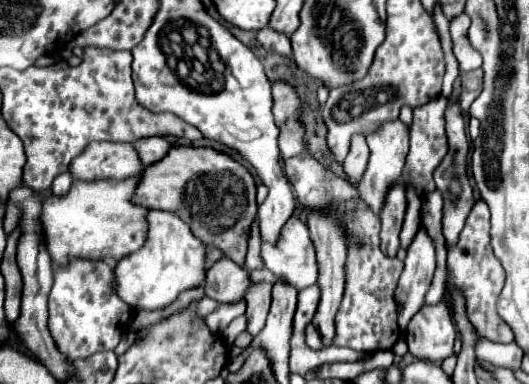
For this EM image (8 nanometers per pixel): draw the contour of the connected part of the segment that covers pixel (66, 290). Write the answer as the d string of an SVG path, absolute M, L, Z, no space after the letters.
M76 259L76 261L70 261L70 265L66 267L54 265L54 285L48 297L48 309L50 309L48 329L58 349L70 359L86 359L98 351L110 351L120 343L120 337L130 321L132 309L116 293L112 293L110 281L114 281L114 269L104 261Z

